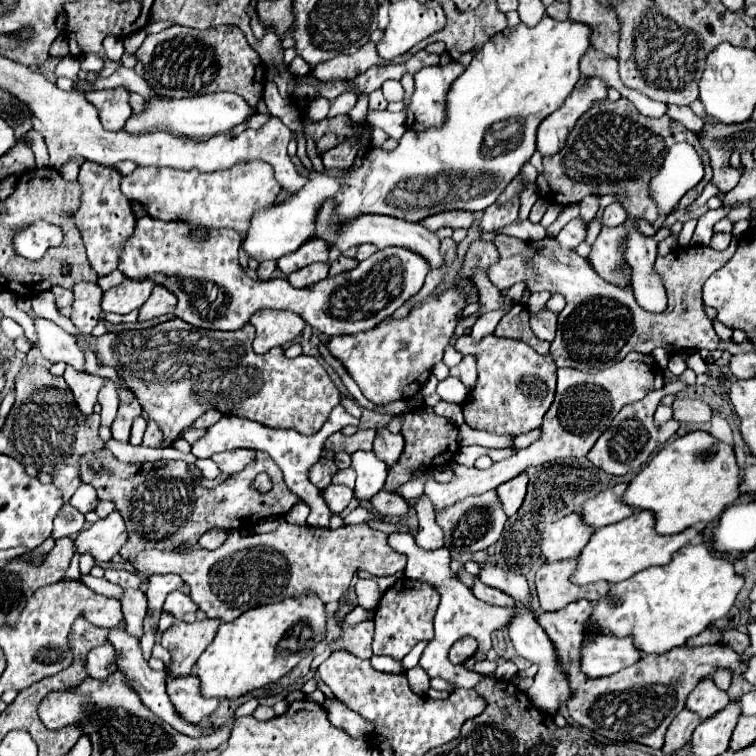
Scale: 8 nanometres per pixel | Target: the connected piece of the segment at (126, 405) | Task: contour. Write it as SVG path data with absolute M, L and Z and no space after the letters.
M133 400L133 402L119 402L119 410L117 410L117 416L111 424L111 434L115 440L119 442L129 442L129 430L131 430L131 424L133 424L133 418L137 418L141 414L141 408L139 408L139 402Z

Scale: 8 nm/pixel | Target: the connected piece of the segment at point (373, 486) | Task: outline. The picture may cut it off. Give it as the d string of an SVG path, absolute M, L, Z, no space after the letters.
M359 450L351 456L351 460L353 460L351 468L357 472L355 496L369 500L383 488L385 476L387 476L387 464L383 460L379 460L373 450L369 450L369 452Z

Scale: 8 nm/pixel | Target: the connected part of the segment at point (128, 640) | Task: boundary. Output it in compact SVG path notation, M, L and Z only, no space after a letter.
M115 626L115 628L109 630L109 642L113 644L113 648L115 648L115 652L117 652L117 668L119 668L119 672L123 672L127 684L139 694L139 698L143 700L143 704L145 704L155 716L159 716L161 720L165 720L167 724L171 724L177 732L187 734L187 736L191 736L191 738L201 738L201 736L207 736L207 734L213 734L213 732L215 732L215 730L201 730L201 728L197 728L197 726L193 726L193 724L187 724L185 720L179 720L179 716L175 716L175 708L171 708L171 702L167 700L165 672L155 672L155 670L149 668L147 660L145 660L143 654L141 654L141 648L139 648L139 640L137 640L137 638L133 638L125 628Z

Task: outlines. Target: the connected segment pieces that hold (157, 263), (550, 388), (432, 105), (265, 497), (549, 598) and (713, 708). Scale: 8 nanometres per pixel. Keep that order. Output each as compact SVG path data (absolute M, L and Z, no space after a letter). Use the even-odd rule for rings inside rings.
M143 216L137 220L133 236L125 242L123 254L119 254L119 272L129 280L153 280L159 286L165 286L169 292L177 296L177 312L175 316L183 322L197 326L197 328L209 328L209 330L239 330L243 324L249 322L249 318L263 308L275 308L275 310L291 310L297 316L301 316L309 326L319 330L327 336L341 336L341 334L357 334L363 330L369 330L377 326L381 320L391 316L399 306L403 306L411 296L415 296L425 280L427 264L415 256L415 252L407 252L407 248L383 248L377 250L367 260L359 262L353 270L343 272L333 278L321 280L321 284L313 284L311 288L291 288L285 278L279 280L265 280L257 282L251 280L239 266L239 260L235 256L235 242L241 240L241 234L233 228L219 228L219 230L207 230L207 236L203 240L195 238L195 230L191 224L185 222L161 222L151 216Z
M463 334L457 338L455 348L461 354L477 358L477 384L463 404L467 426L505 436L519 436L541 428L541 420L553 402L557 382L557 366L549 354L537 354L519 340L499 338L495 334L483 336L479 342L473 342L469 334Z
M451 60L445 66L427 66L415 74L415 92L407 106L407 128L421 132L443 122L443 94L463 70L459 62Z
M101 450L95 454L99 462L105 466L105 474L93 474L87 464L79 466L79 478L85 484L91 484L97 490L99 500L111 500L115 504L115 512L119 512L127 526L127 544L119 550L119 556L131 560L143 550L171 550L181 552L199 542L199 538L211 530L233 530L237 522L251 516L285 516L291 506L299 500L287 492L283 484L283 474L279 466L271 460L271 456L257 452L257 456L237 474L229 476L223 484L215 488L203 488L193 474L187 474L187 464L181 460L159 460L159 462L143 462L143 464L123 464L109 450ZM259 472L267 472L271 476L273 488L267 494L259 494L251 488L253 478Z
M563 560L555 564L543 564L537 570L535 578L535 588L537 588L537 598L541 602L541 608L545 612L555 612L565 608L567 604L575 600L599 600L603 592L607 592L607 582L595 582L589 586L575 586L571 584L569 576L575 570L577 560Z
M703 680L703 684L699 684L695 692L691 692L691 696L687 698L685 708L695 712L701 720L707 720L721 712L727 706L727 702L729 702L727 692L721 692L711 680Z

